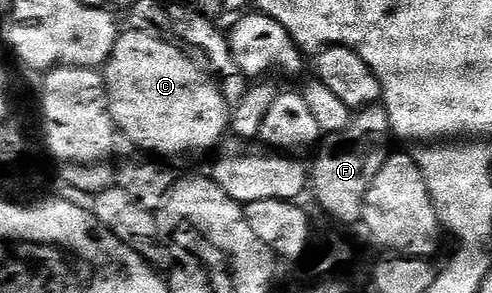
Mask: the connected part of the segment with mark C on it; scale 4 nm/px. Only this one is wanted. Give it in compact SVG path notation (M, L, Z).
M127 29L120 34L117 45L105 64L111 119L122 138L152 156L203 155L206 151L213 150L223 138L228 138L232 108L223 96L220 84L187 56L188 52L182 46L167 42L171 41L144 31Z

